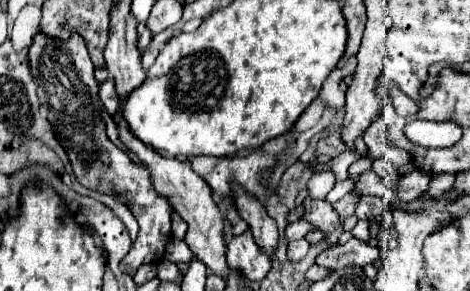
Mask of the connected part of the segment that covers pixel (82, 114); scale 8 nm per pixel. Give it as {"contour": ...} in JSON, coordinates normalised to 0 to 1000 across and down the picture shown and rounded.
{"contour":[[[81,113],[72,127],[68,162],[60,168],[60,189],[68,265],[81,285],[85,361],[102,375],[98,409],[111,430],[115,471],[145,526],[162,615],[170,622],[170,636],[187,649],[260,684],[294,759],[294,814],[281,835],[268,883],[260,890],[255,931],[268,945],[285,945],[285,931],[294,931],[298,911],[336,904],[349,876],[353,821],[366,814],[366,718],[353,718],[353,677],[345,677],[328,649],[319,588],[302,567],[281,560],[272,533],[230,478],[226,430],[213,395],[209,278],[200,271],[200,223],[191,210],[183,148],[166,120],[153,120],[145,141],[123,141]]]}

